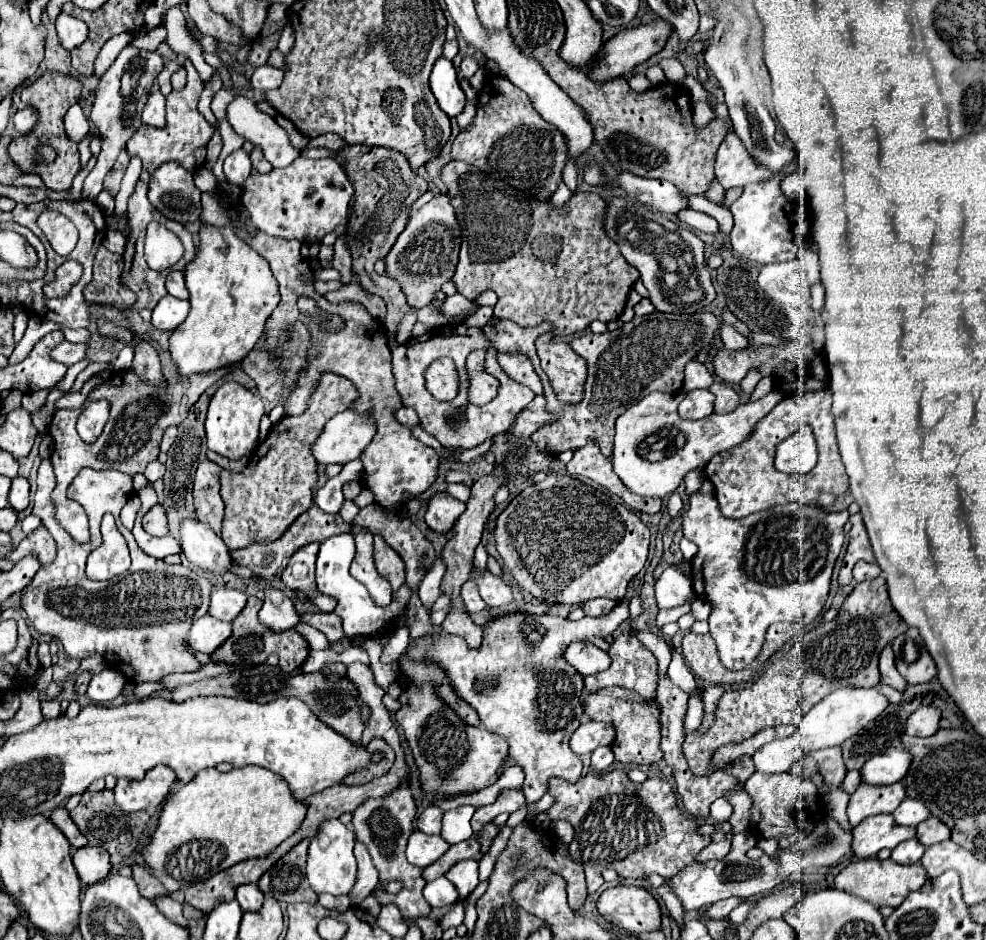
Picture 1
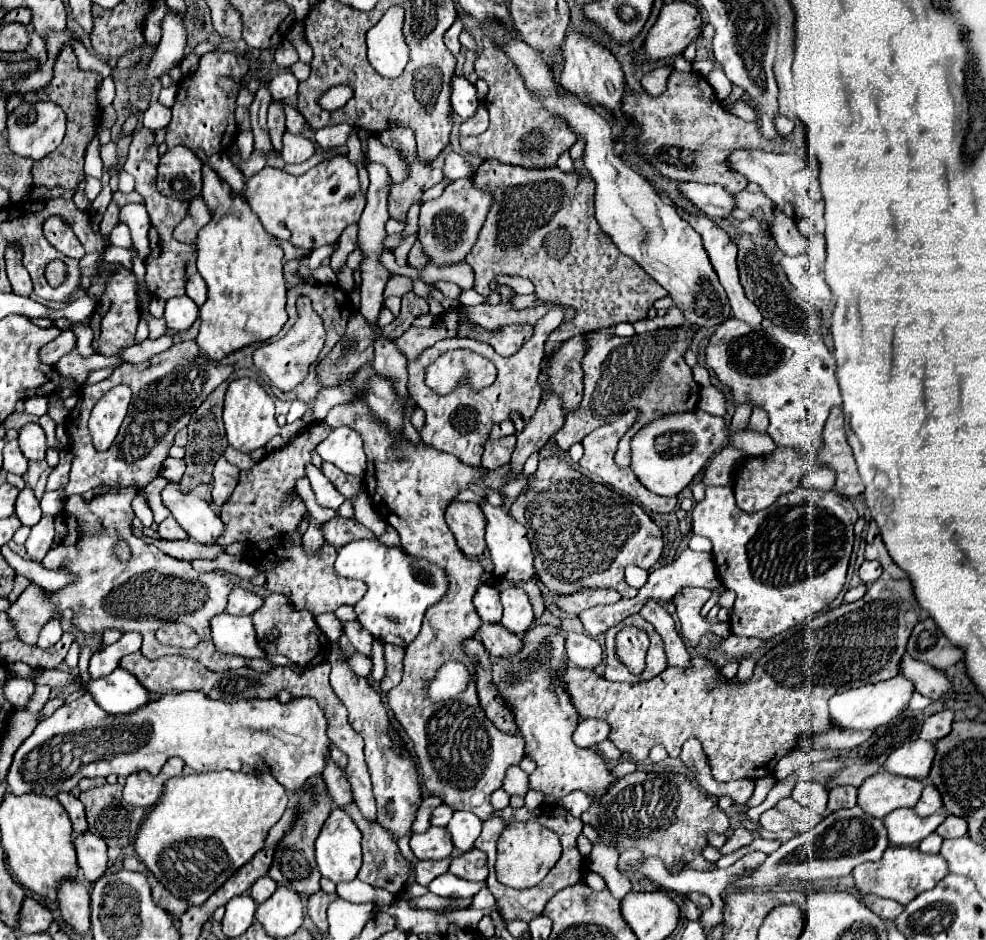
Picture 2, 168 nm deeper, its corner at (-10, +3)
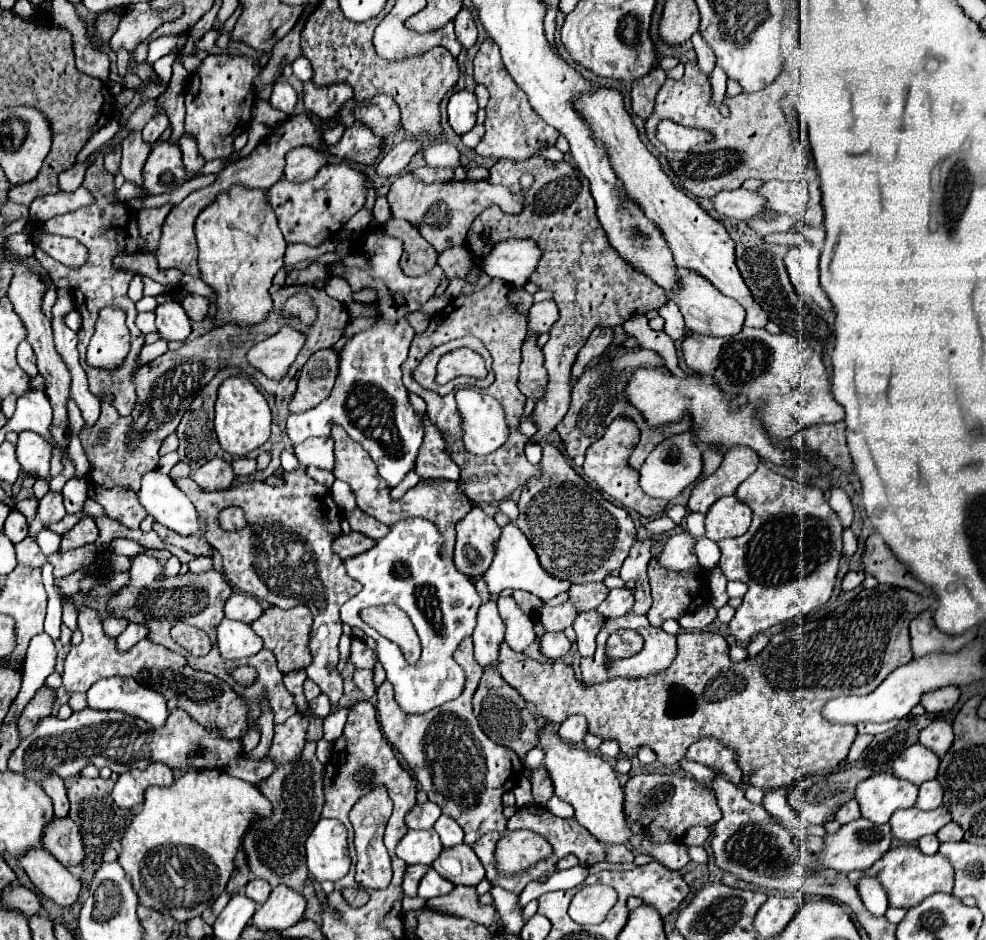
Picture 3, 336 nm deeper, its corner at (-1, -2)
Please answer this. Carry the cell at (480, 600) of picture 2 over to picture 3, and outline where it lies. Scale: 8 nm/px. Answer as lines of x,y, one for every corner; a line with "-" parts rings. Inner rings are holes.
489,600
477,612
477,626
473,630
475,660
481,666
497,666
499,642
503,642
503,620
497,612
497,602

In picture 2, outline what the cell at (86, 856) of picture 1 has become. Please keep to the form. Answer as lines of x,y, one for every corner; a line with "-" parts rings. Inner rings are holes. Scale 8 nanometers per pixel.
86,831
82,835
74,837
74,849
78,857
78,867
82,869
82,875
94,883
100,879
108,867
108,857
106,857
106,843
104,839
96,837
94,833

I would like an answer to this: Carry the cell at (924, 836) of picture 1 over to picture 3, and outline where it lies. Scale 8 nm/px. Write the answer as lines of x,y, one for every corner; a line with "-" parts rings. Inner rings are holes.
949,822
937,832
937,838
939,838
939,842
957,842
957,840
963,840
963,830
959,824

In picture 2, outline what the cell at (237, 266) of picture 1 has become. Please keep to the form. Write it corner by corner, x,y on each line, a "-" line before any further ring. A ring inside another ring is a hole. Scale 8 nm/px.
208,165
202,167
201,195
209,209
214,211
214,217
208,225
204,225
198,233
198,273
208,285
208,301
200,307
200,335
196,339
198,347
208,353
212,359
222,359
224,355
242,349
256,341
268,341
270,337
278,335
284,323
288,321
286,315
286,285
284,285
284,251
276,237
272,237
262,225
260,219
252,213
248,201
241,196
230,195
230,186
221,179

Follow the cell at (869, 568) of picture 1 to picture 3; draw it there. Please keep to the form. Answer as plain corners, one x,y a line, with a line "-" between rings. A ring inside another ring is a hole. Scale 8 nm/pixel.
847,572
843,578
843,590
853,590
865,580
865,572

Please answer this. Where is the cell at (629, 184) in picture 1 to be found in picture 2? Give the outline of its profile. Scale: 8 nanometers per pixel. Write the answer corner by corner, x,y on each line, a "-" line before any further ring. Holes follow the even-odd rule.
682,183
680,191
710,219
728,217
736,207
734,195
720,185
702,185
702,183

